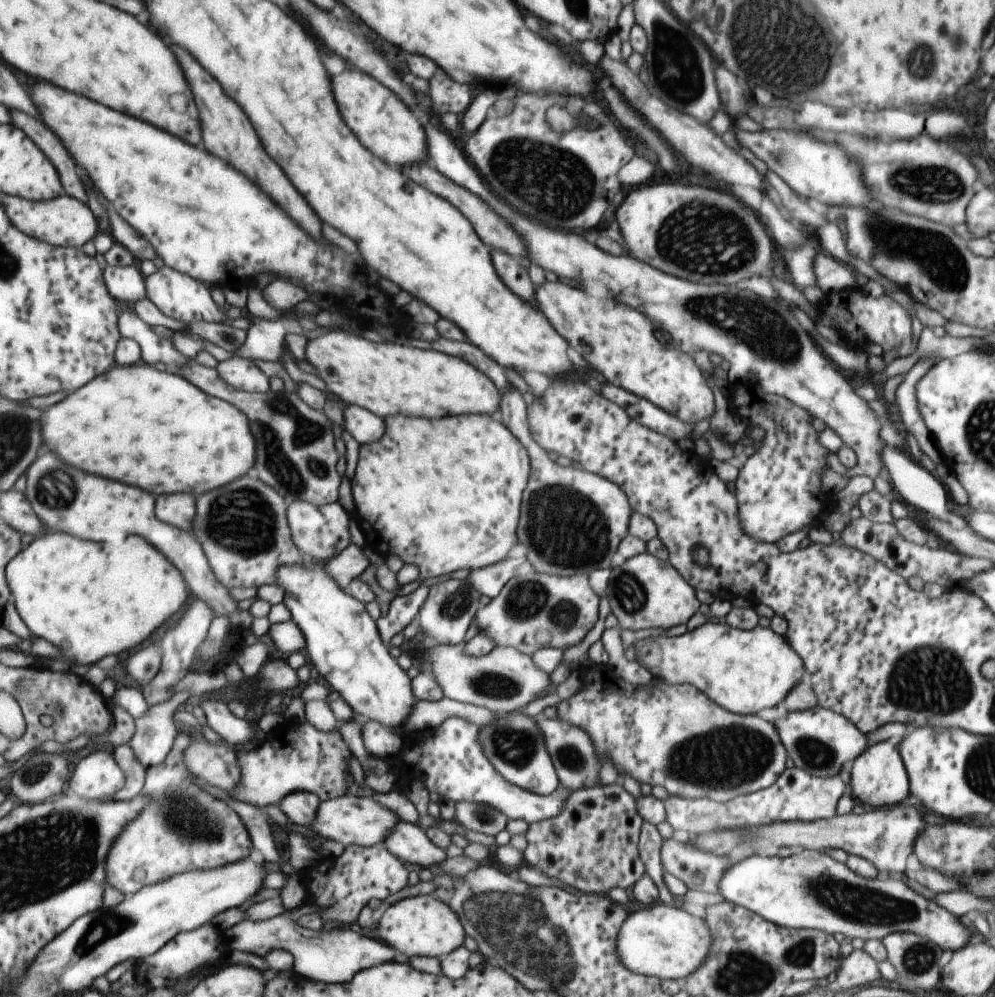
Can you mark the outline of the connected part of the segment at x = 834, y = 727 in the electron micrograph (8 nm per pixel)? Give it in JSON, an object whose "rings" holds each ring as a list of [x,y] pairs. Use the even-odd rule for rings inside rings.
{"rings":[[[820,705],[802,712],[787,712],[782,720],[776,720],[781,740],[789,750],[795,766],[814,776],[828,778],[838,776],[844,764],[854,762],[868,748],[867,735],[841,713],[832,712]]]}

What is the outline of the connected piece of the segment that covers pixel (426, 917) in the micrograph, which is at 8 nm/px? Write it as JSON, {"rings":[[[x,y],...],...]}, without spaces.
{"rings":[[[430,895],[409,897],[381,911],[378,916],[378,926],[370,934],[384,941],[388,946],[412,956],[436,956],[443,958],[464,944],[464,928],[461,919],[456,916],[448,903],[440,902]]]}

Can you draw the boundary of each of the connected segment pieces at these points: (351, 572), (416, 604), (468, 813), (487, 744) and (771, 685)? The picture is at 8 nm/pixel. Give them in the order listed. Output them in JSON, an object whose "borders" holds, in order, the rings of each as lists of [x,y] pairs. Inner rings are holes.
{"borders":[[[[354,542],[352,546],[348,546],[348,550],[342,556],[325,564],[328,572],[338,580],[338,584],[345,591],[350,589],[352,582],[370,565],[364,550],[365,548],[361,548]]],[[[415,585],[408,595],[396,596],[391,601],[388,612],[377,619],[378,632],[381,633],[381,639],[385,641],[386,646],[398,632],[403,632],[412,622],[412,618],[422,608],[429,592],[430,586]]],[[[466,800],[456,802],[453,819],[468,830],[493,837],[506,830],[508,824],[508,818],[500,810],[488,804],[476,804]]],[[[517,711],[496,713],[496,716],[498,720],[491,726],[478,726],[480,728],[478,740],[494,768],[502,774],[502,778],[506,778],[510,784],[522,790],[537,795],[552,794],[561,785],[561,781],[537,720],[528,718],[526,714],[518,714]]],[[[707,622],[680,636],[660,635],[633,643],[636,661],[645,666],[656,680],[674,685],[682,683],[694,685],[706,693],[710,700],[722,704],[722,708],[741,715],[756,715],[764,708],[777,706],[802,682],[802,676],[806,671],[805,662],[797,652],[794,652],[785,637],[774,633],[770,627],[763,628],[760,625],[745,631],[734,628],[726,622]]]]}

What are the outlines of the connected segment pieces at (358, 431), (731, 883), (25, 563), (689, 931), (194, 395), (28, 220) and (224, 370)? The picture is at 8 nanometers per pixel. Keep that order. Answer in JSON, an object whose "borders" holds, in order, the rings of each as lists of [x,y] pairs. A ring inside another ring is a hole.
{"borders":[[[[349,405],[344,409],[345,429],[353,435],[359,444],[370,444],[382,440],[388,428],[386,420],[378,418],[377,413],[358,405]]],[[[799,850],[789,857],[768,858],[754,855],[741,862],[733,863],[732,868],[724,872],[718,888],[726,901],[742,905],[765,917],[766,920],[792,929],[816,929],[831,935],[844,934],[846,941],[854,938],[862,940],[882,940],[889,934],[916,934],[932,940],[942,948],[942,952],[960,950],[970,944],[974,933],[953,915],[934,901],[927,900],[905,884],[905,879],[865,878],[858,875],[846,863],[840,863],[828,853]]],[[[54,533],[44,535],[26,544],[25,549],[8,565],[7,576],[12,594],[15,598],[15,606],[25,624],[36,636],[45,638],[58,649],[62,650],[66,658],[72,662],[72,670],[79,672],[86,670],[89,666],[100,662],[100,660],[110,655],[122,658],[124,650],[132,650],[132,648],[136,648],[138,644],[142,644],[144,640],[148,640],[168,618],[172,618],[178,610],[182,610],[182,606],[184,606],[184,604],[188,602],[188,598],[190,598],[188,580],[184,580],[182,570],[162,552],[161,548],[154,548],[154,546],[146,540],[146,536],[138,536],[138,534],[128,536],[128,538],[122,538],[122,540],[120,540],[120,536],[112,536],[110,542],[92,542],[92,540],[76,538],[76,536],[70,536],[70,534]]],[[[663,902],[644,910],[634,910],[618,932],[618,954],[626,968],[662,980],[686,980],[706,962],[713,946],[714,938],[704,919]]],[[[146,364],[118,368],[70,394],[42,416],[44,442],[62,460],[84,472],[134,484],[160,496],[166,492],[200,494],[216,490],[242,478],[256,464],[258,440],[249,416],[242,409],[212,396],[178,374],[162,372]]],[[[64,194],[48,201],[28,200],[14,195],[4,195],[4,198],[12,222],[18,228],[22,228],[22,232],[26,232],[32,237],[36,236],[40,240],[49,241],[50,244],[82,248],[102,231],[101,222],[96,213],[92,212],[91,205],[72,195]]],[[[234,356],[230,360],[222,361],[219,366],[222,378],[236,386],[238,390],[252,393],[267,393],[271,391],[270,377],[268,377],[250,358]]]]}

